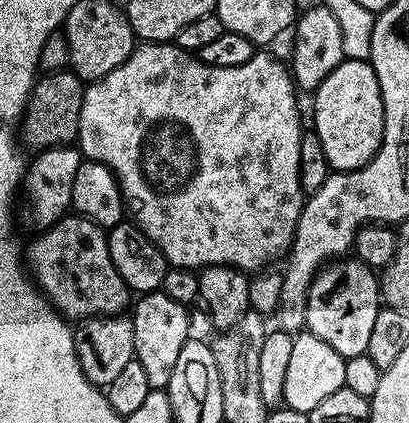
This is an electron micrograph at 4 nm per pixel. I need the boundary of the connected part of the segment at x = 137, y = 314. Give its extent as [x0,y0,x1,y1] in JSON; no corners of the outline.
[131,292,191,387]

